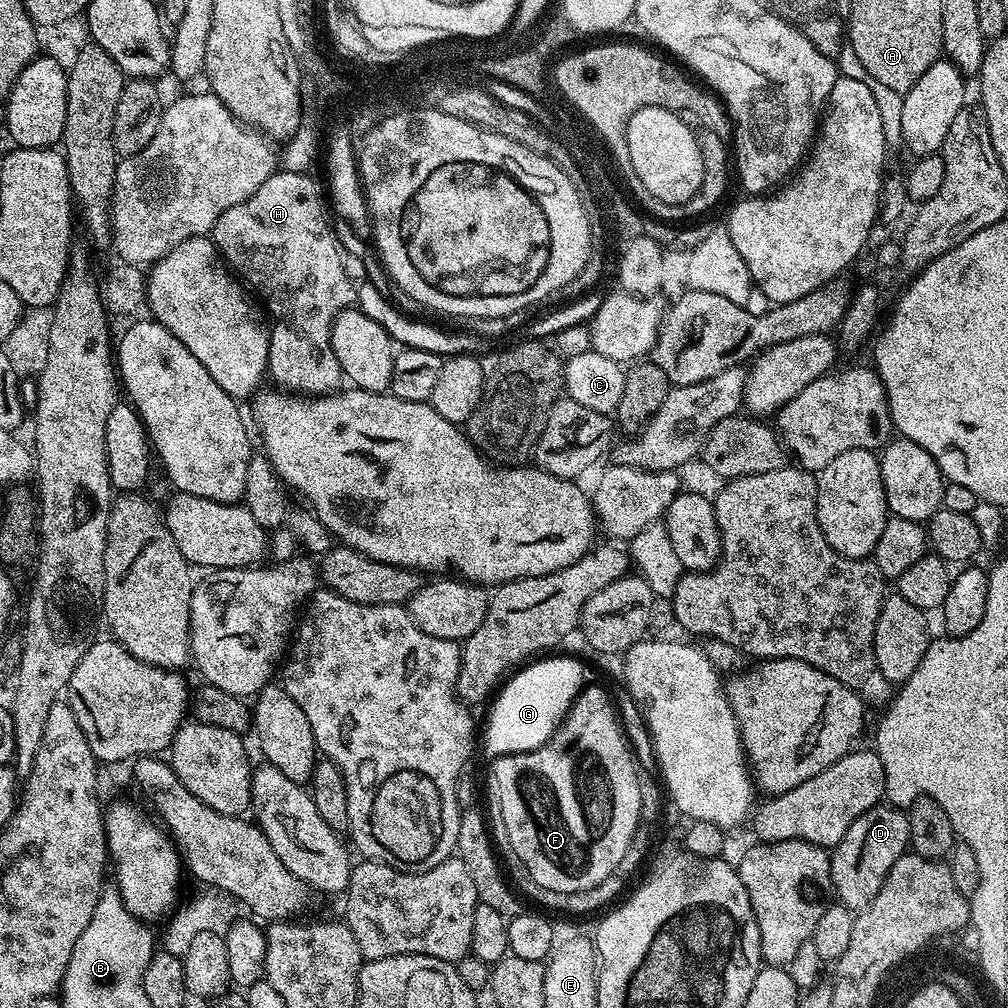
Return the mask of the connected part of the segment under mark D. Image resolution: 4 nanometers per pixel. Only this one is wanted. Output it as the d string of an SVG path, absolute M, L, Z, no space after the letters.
M877 806L866 810L862 818L846 830L842 842L831 849L830 874L832 875L832 892L839 903L847 908L859 910L866 907L882 890L890 866L898 862L909 851L908 817L895 806Z

